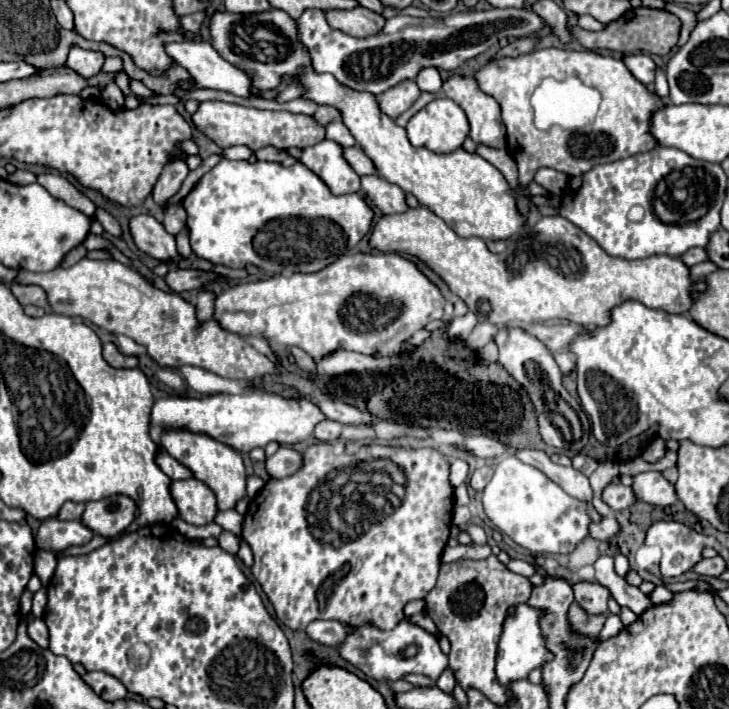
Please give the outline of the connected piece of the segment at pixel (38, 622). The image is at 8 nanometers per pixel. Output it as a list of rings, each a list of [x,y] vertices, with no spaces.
[[[32,618],[28,624],[28,636],[42,648],[48,648],[48,628],[44,618]]]

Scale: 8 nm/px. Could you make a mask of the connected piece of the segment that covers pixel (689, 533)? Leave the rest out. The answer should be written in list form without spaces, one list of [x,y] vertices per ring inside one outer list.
[[[654,522],[646,532],[646,544],[658,544],[662,548],[660,570],[662,570],[662,576],[666,576],[666,578],[688,572],[700,560],[702,542],[704,542],[702,534],[698,534],[696,530],[692,530],[680,522]]]

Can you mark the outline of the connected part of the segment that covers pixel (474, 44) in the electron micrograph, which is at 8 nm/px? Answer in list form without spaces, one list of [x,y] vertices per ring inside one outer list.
[[[528,8],[472,10],[448,14],[444,18],[394,16],[386,20],[380,34],[364,40],[330,28],[322,10],[304,10],[294,22],[298,28],[298,42],[308,50],[312,70],[316,74],[328,72],[342,86],[358,92],[370,92],[374,96],[406,78],[416,78],[416,74],[426,66],[456,70],[462,62],[498,44],[500,38],[530,38],[542,28],[550,28],[542,16]]]

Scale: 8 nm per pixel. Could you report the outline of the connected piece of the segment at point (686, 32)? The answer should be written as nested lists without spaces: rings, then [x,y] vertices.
[[[666,2],[666,10],[672,12],[672,14],[676,14],[676,16],[682,20],[682,30],[680,30],[680,38],[678,38],[678,46],[682,46],[682,44],[688,40],[692,26],[696,24],[696,14],[694,14],[692,10],[680,8],[680,6],[672,4],[672,2]]]

